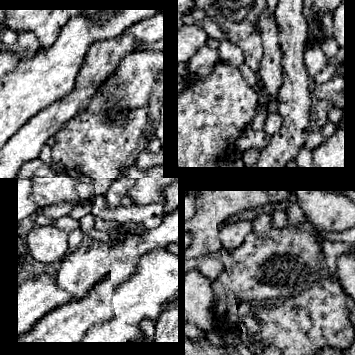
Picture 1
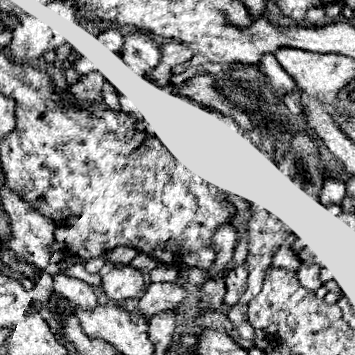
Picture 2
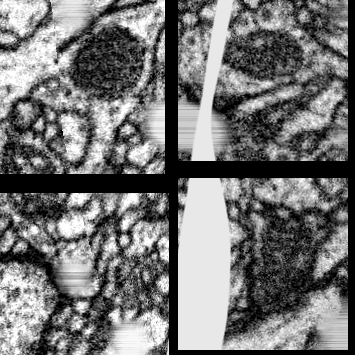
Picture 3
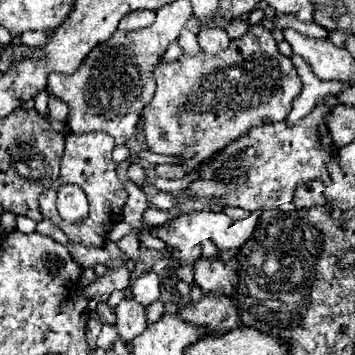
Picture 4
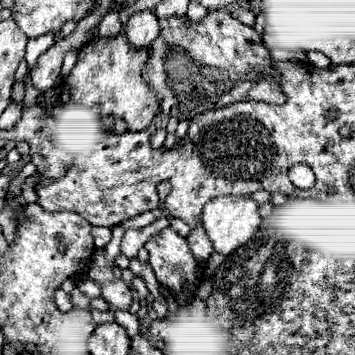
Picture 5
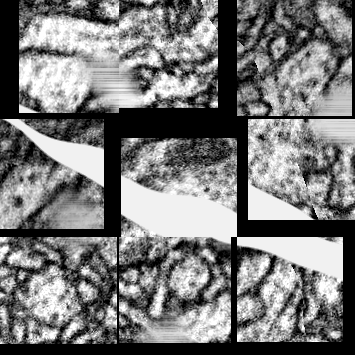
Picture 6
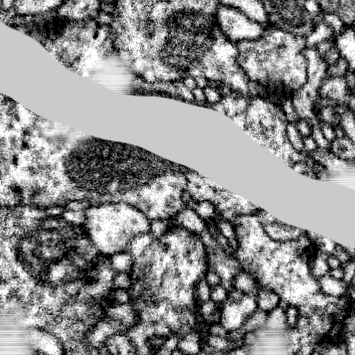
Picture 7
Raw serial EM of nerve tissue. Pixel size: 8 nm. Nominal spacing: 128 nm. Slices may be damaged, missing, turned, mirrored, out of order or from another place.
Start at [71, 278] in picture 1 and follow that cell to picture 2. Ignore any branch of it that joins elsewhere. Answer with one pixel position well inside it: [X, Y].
[77, 293]

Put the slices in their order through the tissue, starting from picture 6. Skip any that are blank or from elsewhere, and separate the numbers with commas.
6, 2, 1, 3, 4, 5, 7

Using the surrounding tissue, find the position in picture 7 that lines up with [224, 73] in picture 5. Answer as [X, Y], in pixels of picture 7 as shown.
[143, 50]

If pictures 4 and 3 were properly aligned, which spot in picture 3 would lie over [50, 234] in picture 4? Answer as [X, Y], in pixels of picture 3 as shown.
[44, 254]

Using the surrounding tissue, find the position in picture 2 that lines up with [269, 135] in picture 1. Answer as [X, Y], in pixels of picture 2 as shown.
[234, 338]

